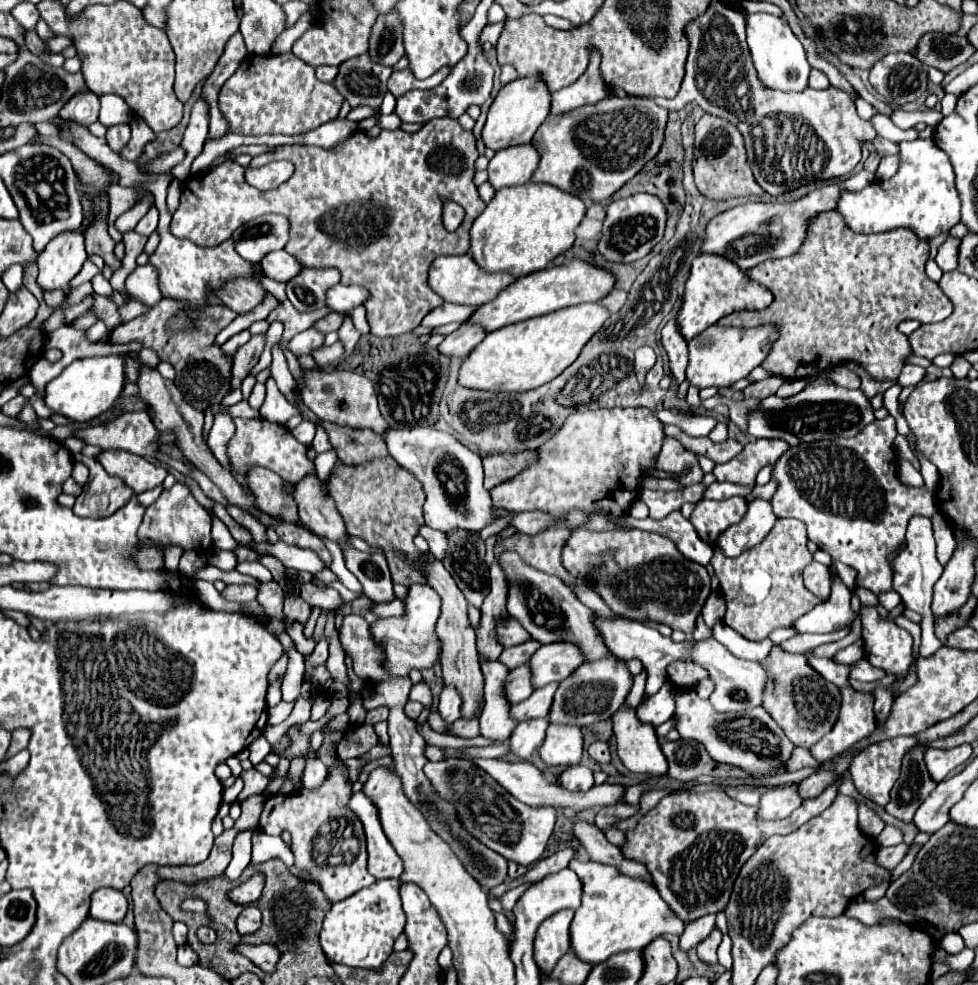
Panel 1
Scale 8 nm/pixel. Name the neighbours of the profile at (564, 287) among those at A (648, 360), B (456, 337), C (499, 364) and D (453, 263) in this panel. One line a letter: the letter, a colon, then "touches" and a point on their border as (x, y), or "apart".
A: apart
B: touches (479, 324)
C: touches (543, 314)
D: touches (497, 294)

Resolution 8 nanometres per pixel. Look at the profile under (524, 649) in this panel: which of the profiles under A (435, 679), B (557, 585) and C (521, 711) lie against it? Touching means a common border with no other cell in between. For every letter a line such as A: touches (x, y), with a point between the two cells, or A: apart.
A: apart
B: touches (536, 640)
C: apart

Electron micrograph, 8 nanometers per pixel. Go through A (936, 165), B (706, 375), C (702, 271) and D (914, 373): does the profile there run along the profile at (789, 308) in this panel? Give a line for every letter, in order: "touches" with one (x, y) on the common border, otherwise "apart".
A: touches (879, 232)
B: touches (754, 327)
C: touches (752, 309)
D: touches (901, 371)

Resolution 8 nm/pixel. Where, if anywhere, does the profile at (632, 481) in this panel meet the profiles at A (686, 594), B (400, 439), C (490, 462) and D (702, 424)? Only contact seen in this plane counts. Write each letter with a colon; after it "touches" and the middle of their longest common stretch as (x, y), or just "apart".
A: touches (598, 531)
B: touches (492, 499)
C: touches (520, 473)
D: touches (658, 417)

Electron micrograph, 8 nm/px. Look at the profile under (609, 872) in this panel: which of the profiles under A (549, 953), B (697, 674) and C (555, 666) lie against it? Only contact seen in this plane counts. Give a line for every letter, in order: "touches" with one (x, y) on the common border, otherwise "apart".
A: touches (570, 931)
B: apart
C: apart

